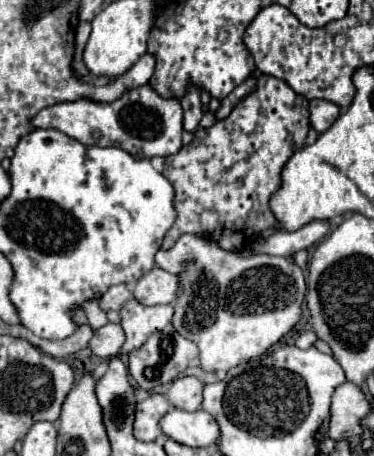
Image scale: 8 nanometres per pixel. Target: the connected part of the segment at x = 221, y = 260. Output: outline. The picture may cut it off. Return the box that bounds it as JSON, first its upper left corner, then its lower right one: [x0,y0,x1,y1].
[155,234,305,372]

